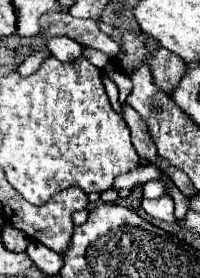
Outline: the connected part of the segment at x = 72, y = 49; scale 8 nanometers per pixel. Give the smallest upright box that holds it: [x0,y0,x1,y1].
[48,37,82,61]

